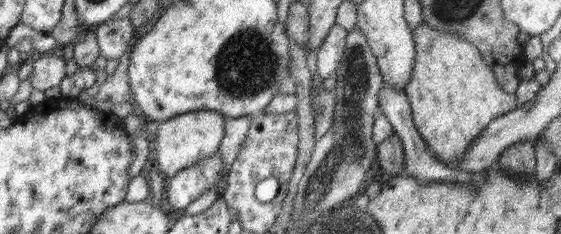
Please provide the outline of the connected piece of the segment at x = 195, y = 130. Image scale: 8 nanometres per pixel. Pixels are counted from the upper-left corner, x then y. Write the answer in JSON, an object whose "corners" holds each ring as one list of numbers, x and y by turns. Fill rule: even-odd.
{"corners":[[201,110,179,114,159,123,156,135,156,161,158,161,158,169,162,171,162,176,166,179,174,177,182,169,218,152,220,141,224,137,225,120,226,117,218,112]]}

